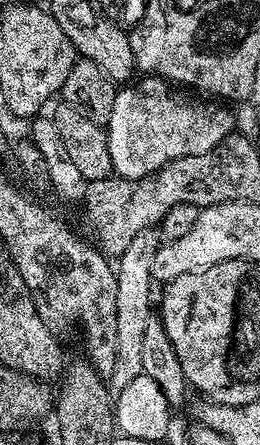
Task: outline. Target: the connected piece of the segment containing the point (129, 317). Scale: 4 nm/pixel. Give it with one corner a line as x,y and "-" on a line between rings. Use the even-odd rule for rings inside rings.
145,227
132,237
131,244
118,257
116,265
117,295
116,295
116,325
118,326
118,341
116,364
108,378
111,388
120,390
130,384
135,377
143,374
143,342
146,337
146,327
151,324
150,291
154,282
154,263
161,247
161,232
155,227

